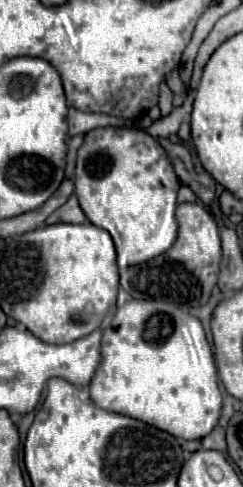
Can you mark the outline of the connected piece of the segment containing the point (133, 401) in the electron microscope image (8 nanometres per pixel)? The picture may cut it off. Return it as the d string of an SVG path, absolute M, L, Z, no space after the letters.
M130 300L104 330L100 352L102 362L90 382L90 398L98 408L142 420L184 440L204 438L218 424L222 394L198 318L172 304Z

